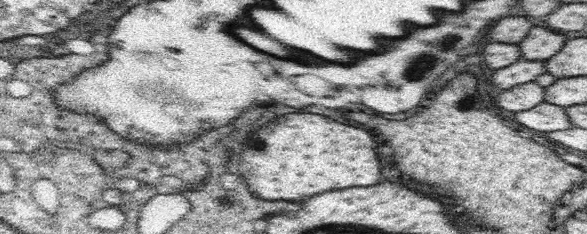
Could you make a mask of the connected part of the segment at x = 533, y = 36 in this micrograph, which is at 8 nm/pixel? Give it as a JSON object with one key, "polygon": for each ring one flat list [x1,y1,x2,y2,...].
{"polygon":[[532,27,532,31,526,35,526,39,520,43,522,59,548,59,554,57,560,47,564,45,566,37,558,33,550,33,544,27]]}

